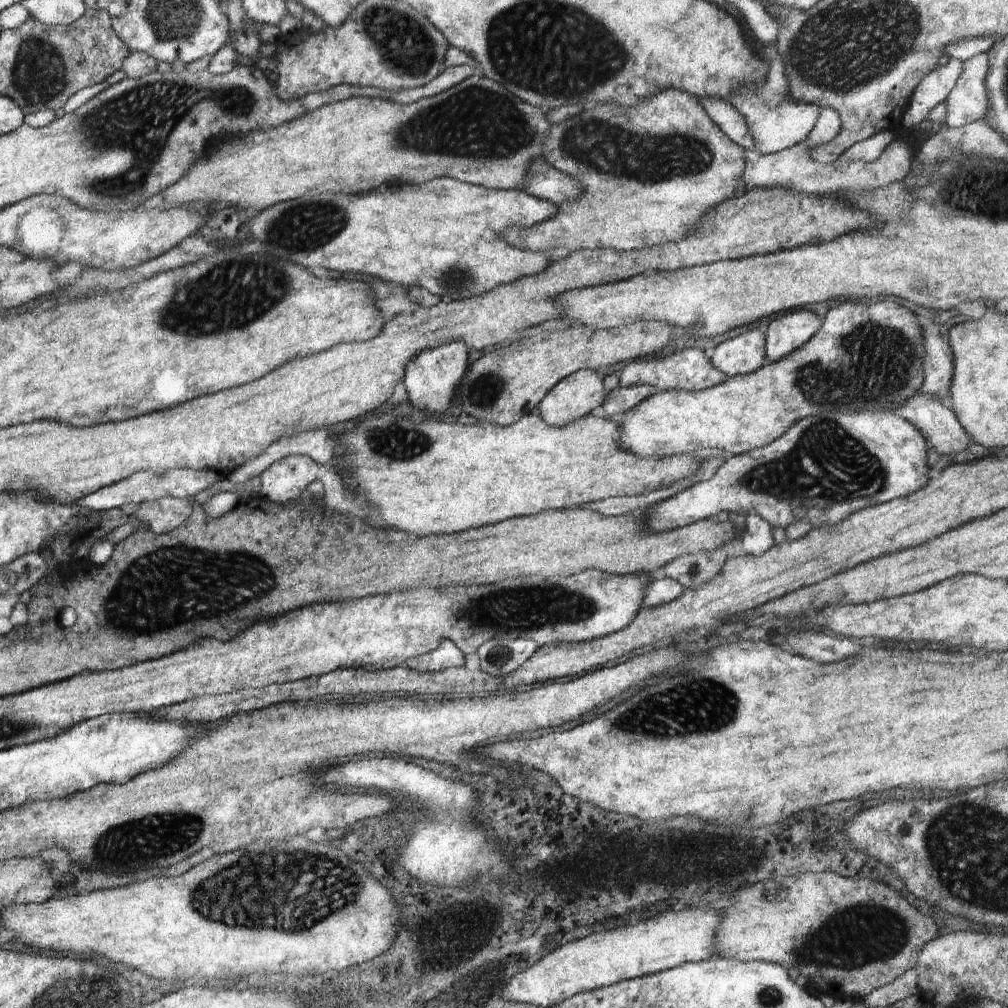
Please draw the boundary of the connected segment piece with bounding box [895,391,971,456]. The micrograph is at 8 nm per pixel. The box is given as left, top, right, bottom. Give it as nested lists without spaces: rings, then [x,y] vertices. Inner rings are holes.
[[[918,391],[898,406],[895,413],[920,431],[940,456],[954,456],[968,448],[971,438],[954,411],[934,396]]]

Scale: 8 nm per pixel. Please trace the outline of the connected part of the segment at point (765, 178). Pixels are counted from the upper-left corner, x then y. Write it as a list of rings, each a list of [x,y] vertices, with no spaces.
[[[824,107],[806,141],[768,154],[746,149],[744,152],[746,168],[744,168],[744,176],[742,176],[746,191],[754,188],[772,188],[772,190],[784,188],[788,192],[804,192],[804,194],[823,194],[839,189],[861,191],[888,186],[891,182],[900,182],[908,174],[908,170],[912,166],[914,151],[911,151],[906,144],[902,144],[897,139],[898,132],[896,132],[896,138],[884,149],[884,152],[871,163],[858,160],[858,162],[844,162],[838,166],[838,160],[830,162],[830,164],[822,164],[812,160],[810,158],[811,147],[834,140],[840,132],[841,126],[838,112],[833,108]]]

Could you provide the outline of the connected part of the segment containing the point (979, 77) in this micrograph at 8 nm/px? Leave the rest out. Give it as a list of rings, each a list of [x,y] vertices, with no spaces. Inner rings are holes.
[[[982,52],[963,62],[960,78],[946,99],[945,123],[948,127],[982,121],[986,116],[988,94],[984,78],[987,74],[987,58],[988,54]]]

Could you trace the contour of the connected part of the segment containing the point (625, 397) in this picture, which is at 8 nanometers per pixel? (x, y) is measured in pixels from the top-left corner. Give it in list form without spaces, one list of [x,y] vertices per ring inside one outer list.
[[[650,385],[628,386],[628,388],[616,388],[610,394],[604,397],[604,410],[610,415],[624,414],[628,410],[634,410],[634,406],[638,406],[640,402],[644,402],[646,398],[654,396],[660,389]]]

